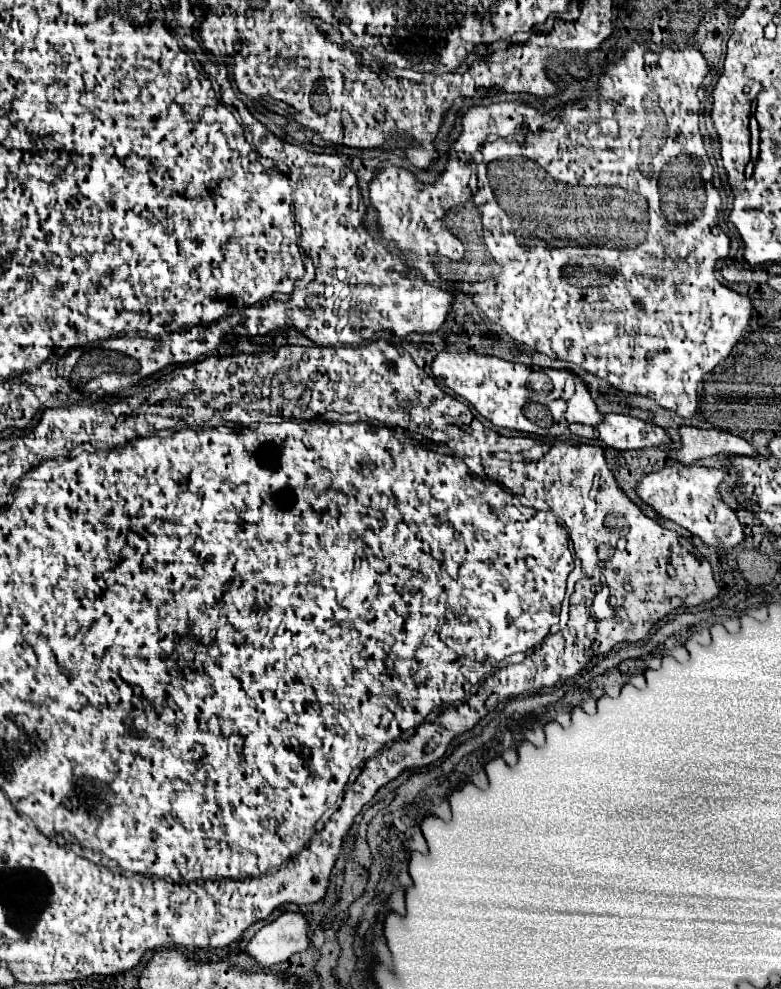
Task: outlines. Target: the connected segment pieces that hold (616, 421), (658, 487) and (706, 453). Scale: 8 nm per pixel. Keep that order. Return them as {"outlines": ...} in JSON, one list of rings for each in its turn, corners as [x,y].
{"outlines":[[[[607,414],[605,422],[599,426],[573,424],[571,432],[581,438],[601,440],[615,450],[643,450],[671,442],[669,434],[661,426],[625,414]]],[[[667,466],[661,472],[647,474],[637,488],[639,498],[659,516],[687,528],[705,544],[715,548],[733,548],[743,540],[741,524],[735,512],[721,500],[717,488],[725,478],[725,470],[705,466]]],[[[681,426],[679,430],[683,448],[679,452],[671,452],[671,458],[677,458],[681,464],[693,464],[701,458],[709,458],[715,454],[725,456],[757,456],[751,442],[733,436],[725,430],[703,430],[693,426]]]]}

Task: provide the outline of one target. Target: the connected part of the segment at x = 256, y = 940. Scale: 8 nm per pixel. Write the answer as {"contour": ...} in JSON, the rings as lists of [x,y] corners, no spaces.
{"contour":[[[285,912],[285,914],[281,914],[275,922],[263,926],[263,928],[251,938],[247,950],[249,950],[249,954],[251,954],[259,964],[263,964],[265,968],[269,968],[269,966],[273,966],[273,964],[279,964],[279,962],[289,960],[293,954],[303,952],[303,950],[309,946],[309,934],[307,934],[307,930],[309,930],[309,920],[307,920],[307,916],[303,916],[301,912]]]}

